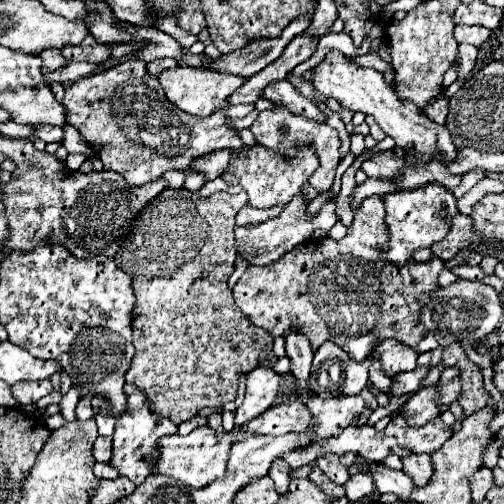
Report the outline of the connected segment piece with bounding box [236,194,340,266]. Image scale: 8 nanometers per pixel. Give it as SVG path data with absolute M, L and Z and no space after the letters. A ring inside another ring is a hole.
M306 194L294 196L290 204L286 204L284 212L268 222L262 224L250 224L250 226L236 226L236 240L238 240L238 252L256 266L266 266L274 260L278 260L284 252L290 252L296 244L302 244L306 238L310 238L316 230L328 232L340 218L336 216L336 200L328 200L316 216L308 216L308 200Z

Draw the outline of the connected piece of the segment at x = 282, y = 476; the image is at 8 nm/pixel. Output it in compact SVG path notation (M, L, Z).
M282 458L274 460L274 464L272 464L272 468L270 468L270 478L274 480L274 488L276 488L278 494L284 494L286 488L288 488L290 470L292 470L292 468L288 466L286 460L282 460Z

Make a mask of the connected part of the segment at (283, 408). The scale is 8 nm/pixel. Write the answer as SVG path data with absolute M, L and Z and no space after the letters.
M286 400L286 402L278 402L278 404L274 404L272 408L268 408L266 412L262 412L262 416L254 418L250 424L244 424L244 426L242 426L242 428L238 428L238 430L242 430L242 432L252 432L252 434L284 436L284 434L288 434L288 432L304 432L308 426L310 426L310 412L306 412L306 406L304 406L300 400Z

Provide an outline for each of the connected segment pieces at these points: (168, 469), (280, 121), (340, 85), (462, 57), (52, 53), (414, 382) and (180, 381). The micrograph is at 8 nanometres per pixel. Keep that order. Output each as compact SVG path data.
M202 426L190 432L188 436L180 436L180 434L162 436L156 446L158 446L158 456L156 456L156 464L152 466L152 474L164 474L164 476L176 478L192 488L204 488L226 472L228 454L232 446L232 434L226 434L218 442L214 430L210 430L208 426Z
M274 106L272 110L264 110L260 112L260 116L256 118L256 122L250 126L254 138L258 144L264 144L266 148L270 150L276 150L276 152L290 152L290 148L296 148L296 146L306 146L306 144L314 144L316 150L318 150L318 158L320 158L320 168L318 172L314 172L310 176L310 184L318 190L318 192L326 192L330 190L332 182L334 182L334 174L336 174L336 168L338 168L338 162L340 162L340 138L338 138L338 132L326 124L314 124L312 120L304 120L302 116L294 116L292 112L286 112L286 108L280 108L280 106Z
M332 50L330 54L326 54L326 58L314 68L312 84L322 96L336 98L344 108L348 108L352 112L364 112L364 114L374 116L376 122L380 124L380 128L388 136L392 136L396 142L410 140L414 144L414 148L424 156L438 158L436 152L446 152L446 156L454 156L454 152L456 152L452 136L446 126L434 124L424 112L418 112L418 108L414 108L414 104L402 102L396 96L394 88L384 82L380 72L376 72L372 68L362 68L362 66L350 62L338 50Z
M460 44L458 46L458 80L466 80L474 66L476 66L476 58L478 58L478 48L470 46L470 44Z
M48 48L48 50L42 50L38 54L42 58L42 74L48 74L48 72L54 72L62 66L66 66L66 60L62 60L62 52L58 48Z
M416 368L414 372L402 372L396 376L396 382L392 382L392 386L384 392L386 396L402 396L408 392L414 392L420 388L420 382L424 380L424 376L428 374L428 368Z
M166 188L142 208L134 220L130 238L124 240L120 252L114 256L118 268L130 274L136 294L132 322L136 356L126 374L126 382L146 394L154 414L166 416L174 424L194 418L202 408L218 408L234 400L240 372L254 370L262 360L278 360L272 352L272 336L254 326L250 318L236 308L232 290L228 288L228 278L234 272L236 260L234 218L246 202L246 192L238 196L216 192L208 198L200 198L184 188Z

